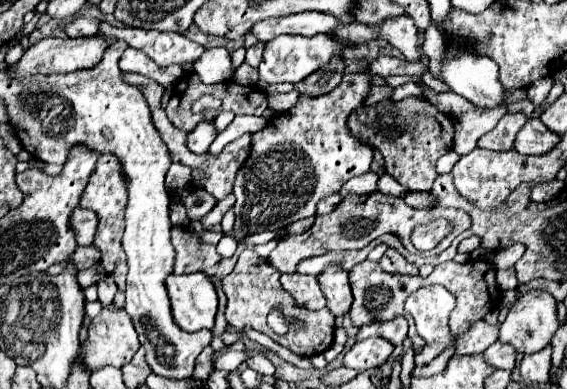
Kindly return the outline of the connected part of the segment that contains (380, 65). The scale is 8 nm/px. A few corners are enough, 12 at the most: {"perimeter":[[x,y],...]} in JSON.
{"perimeter":[[391,55],[371,61],[373,75],[421,75],[423,83],[433,91],[449,89],[427,65],[405,63]]}

